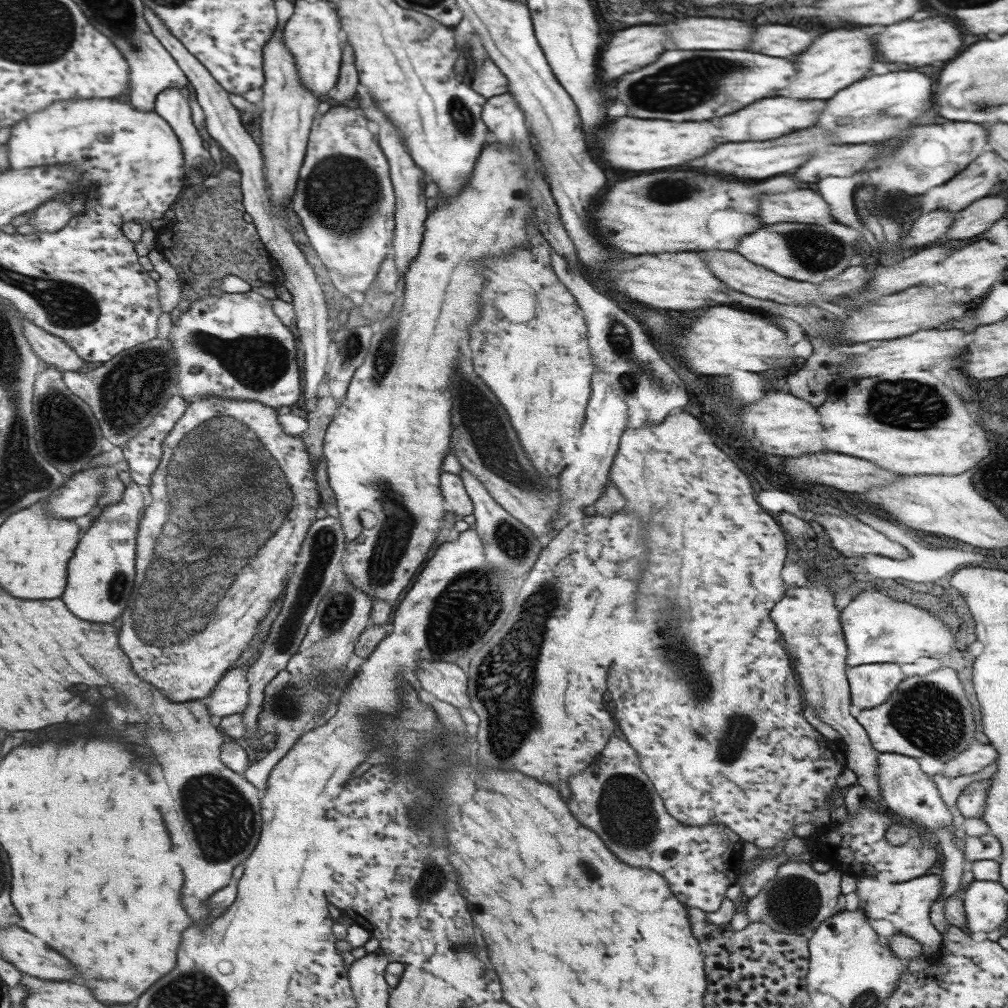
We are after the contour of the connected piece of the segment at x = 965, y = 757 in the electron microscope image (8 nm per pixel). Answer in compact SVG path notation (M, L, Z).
M972 743L961 754L944 762L942 773L944 776L948 776L948 778L973 775L976 772L980 772L988 764L996 762L996 758L996 750L993 750L990 743Z

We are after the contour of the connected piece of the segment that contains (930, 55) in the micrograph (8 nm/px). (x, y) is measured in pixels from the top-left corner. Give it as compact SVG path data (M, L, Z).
M936 16L936 18L926 18L920 22L914 20L902 20L898 24L884 26L882 32L876 34L874 48L878 52L880 60L886 62L898 62L898 64L910 64L910 66L926 66L932 62L944 62L958 55L962 50L962 38L964 34L956 26L954 20L946 16Z

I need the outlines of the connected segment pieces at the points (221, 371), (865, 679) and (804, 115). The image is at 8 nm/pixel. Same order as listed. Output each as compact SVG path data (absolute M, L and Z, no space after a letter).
M210 292L195 301L171 330L173 354L180 362L180 388L188 402L194 403L202 397L220 396L232 400L258 400L272 408L296 404L302 390L302 372L298 364L298 340L294 332L282 322L274 310L274 300L258 292L219 293Z
M896 663L861 664L848 668L852 702L863 710L890 700L904 674Z
M766 98L758 100L758 104L752 104L750 108L744 108L742 112L730 114L722 118L722 128L726 128L726 140L728 142L746 142L746 140L772 140L780 138L792 130L808 128L814 118L818 118L820 110L824 108L822 100L790 100L790 98Z

